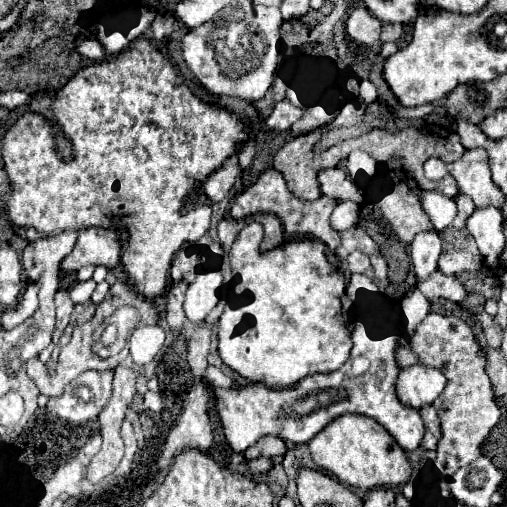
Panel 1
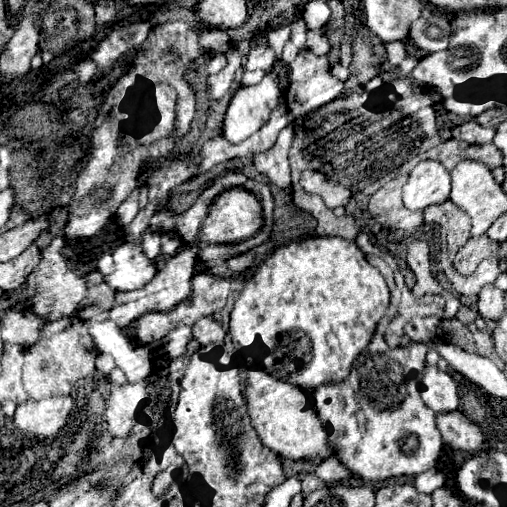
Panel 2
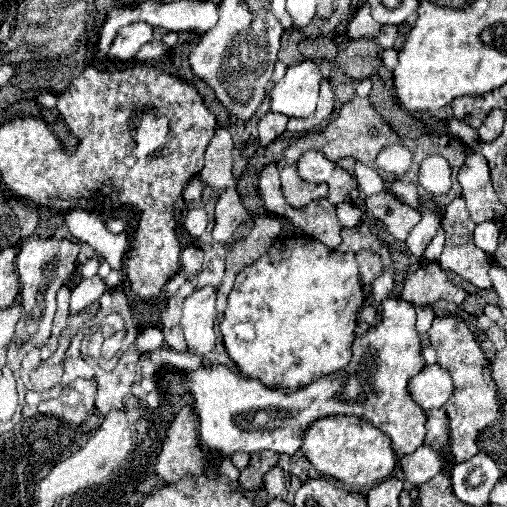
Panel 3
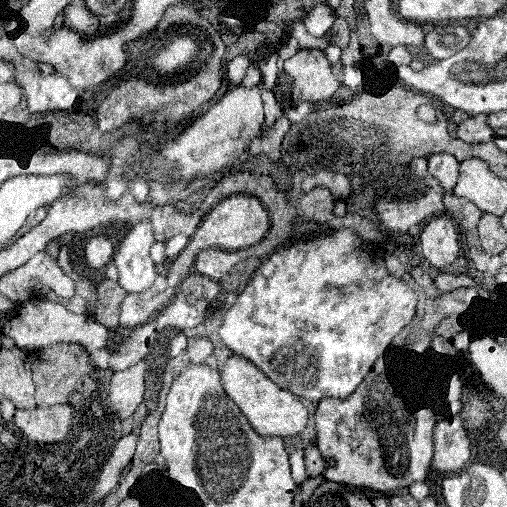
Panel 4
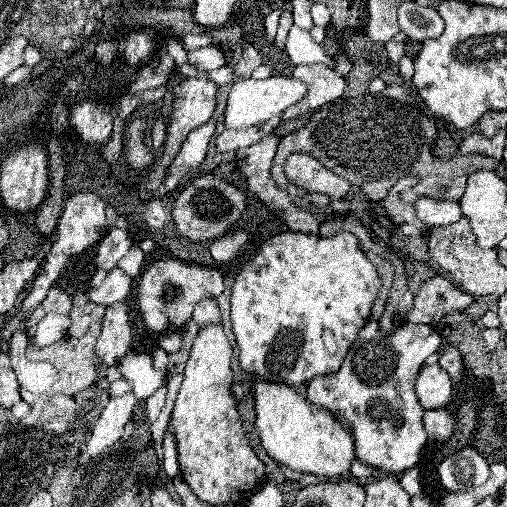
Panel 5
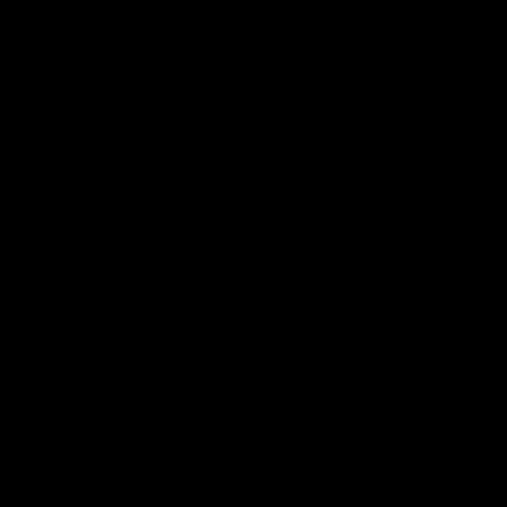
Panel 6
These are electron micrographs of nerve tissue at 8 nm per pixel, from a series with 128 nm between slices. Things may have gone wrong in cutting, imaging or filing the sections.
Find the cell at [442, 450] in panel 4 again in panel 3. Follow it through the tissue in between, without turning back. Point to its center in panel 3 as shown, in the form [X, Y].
[438, 437]

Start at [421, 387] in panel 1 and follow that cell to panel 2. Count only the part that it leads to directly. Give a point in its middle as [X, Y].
[440, 394]

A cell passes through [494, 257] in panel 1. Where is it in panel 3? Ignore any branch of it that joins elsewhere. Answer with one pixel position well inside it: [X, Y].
[486, 236]

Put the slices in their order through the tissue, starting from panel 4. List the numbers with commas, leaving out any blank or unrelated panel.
4, 2, 5, 3, 1

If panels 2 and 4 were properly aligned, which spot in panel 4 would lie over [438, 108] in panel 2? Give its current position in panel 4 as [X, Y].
[441, 108]

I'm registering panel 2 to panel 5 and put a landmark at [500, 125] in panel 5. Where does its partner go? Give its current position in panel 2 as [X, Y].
[492, 116]

